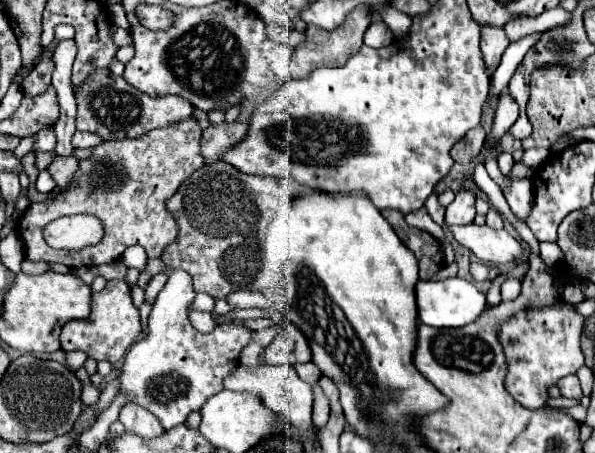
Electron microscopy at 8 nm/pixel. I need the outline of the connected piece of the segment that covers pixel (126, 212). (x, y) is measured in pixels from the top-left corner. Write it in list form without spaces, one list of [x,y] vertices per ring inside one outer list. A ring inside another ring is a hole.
[[[196,120],[180,122],[168,130],[152,130],[138,140],[108,140],[98,148],[92,148],[92,158],[80,162],[80,182],[74,182],[68,190],[58,192],[54,200],[42,204],[30,204],[18,232],[26,246],[26,258],[66,264],[70,268],[100,266],[114,262],[128,246],[140,244],[146,248],[148,258],[156,258],[162,250],[178,238],[178,222],[166,210],[166,200],[178,190],[178,186],[198,168],[204,166],[200,158],[200,126]],[[92,214],[104,222],[104,240],[96,246],[88,246],[78,252],[54,250],[46,244],[42,230],[48,222],[60,216]]]

